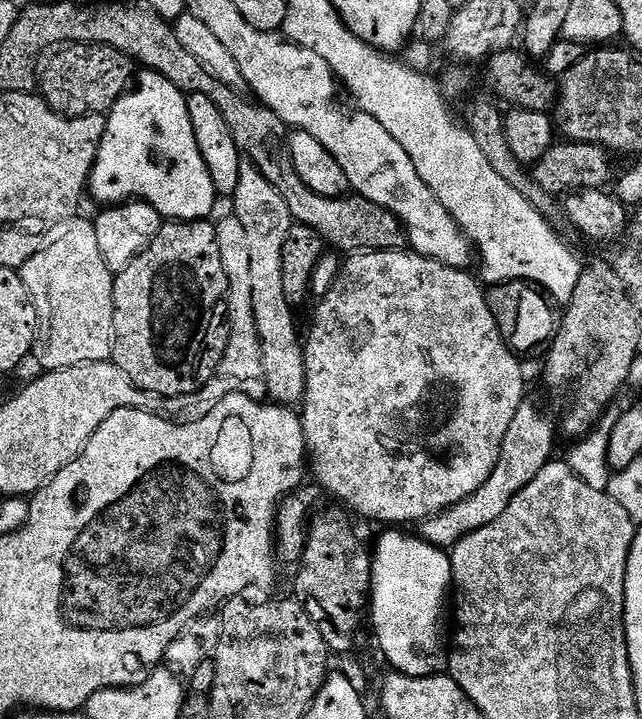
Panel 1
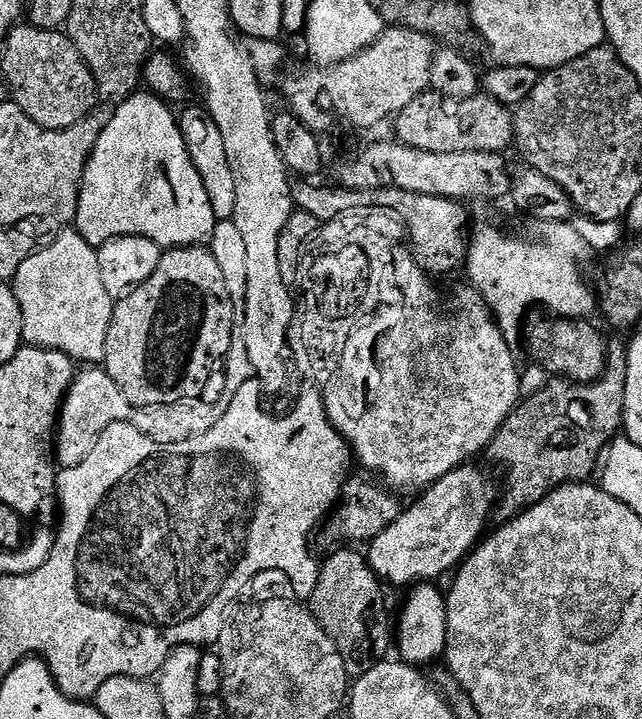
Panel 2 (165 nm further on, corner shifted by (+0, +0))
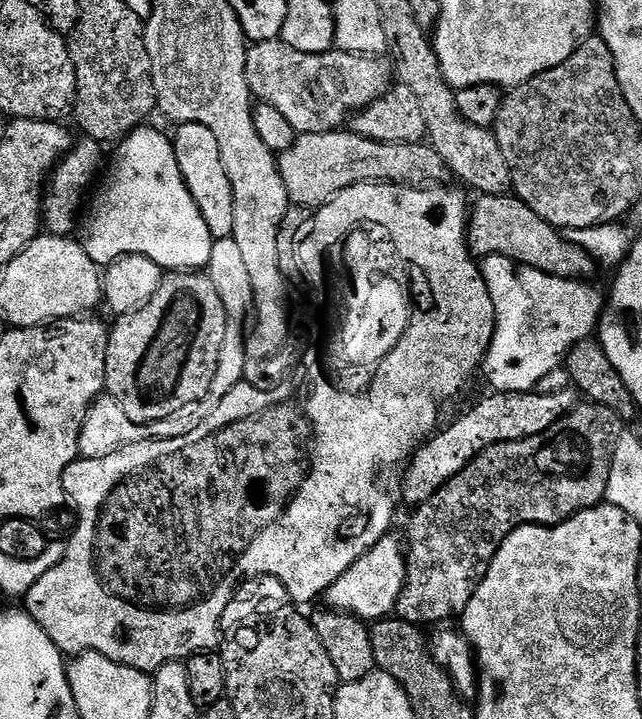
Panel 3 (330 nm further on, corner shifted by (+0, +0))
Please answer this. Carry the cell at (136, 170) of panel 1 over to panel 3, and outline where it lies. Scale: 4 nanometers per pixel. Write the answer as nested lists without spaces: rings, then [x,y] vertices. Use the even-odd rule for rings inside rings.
[[[141,126],[134,129],[129,136],[125,136],[123,140],[115,145],[114,151],[116,151],[116,153],[112,156],[112,165],[109,166],[108,173],[106,173],[107,168],[103,173],[103,176],[105,175],[104,185],[101,186],[100,192],[93,191],[91,193],[90,199],[86,204],[86,211],[83,213],[82,219],[79,221],[78,239],[80,245],[86,250],[86,254],[90,254],[90,258],[98,266],[107,266],[123,256],[145,256],[146,258],[150,258],[150,262],[154,262],[159,268],[165,270],[207,269],[208,263],[210,262],[210,250],[212,249],[213,241],[210,230],[206,227],[206,222],[203,220],[202,214],[198,210],[198,206],[194,202],[194,198],[186,186],[186,182],[182,178],[182,170],[178,170],[178,158],[172,149],[171,139],[169,139],[167,135],[164,137],[158,129],[148,127],[149,126]]]

